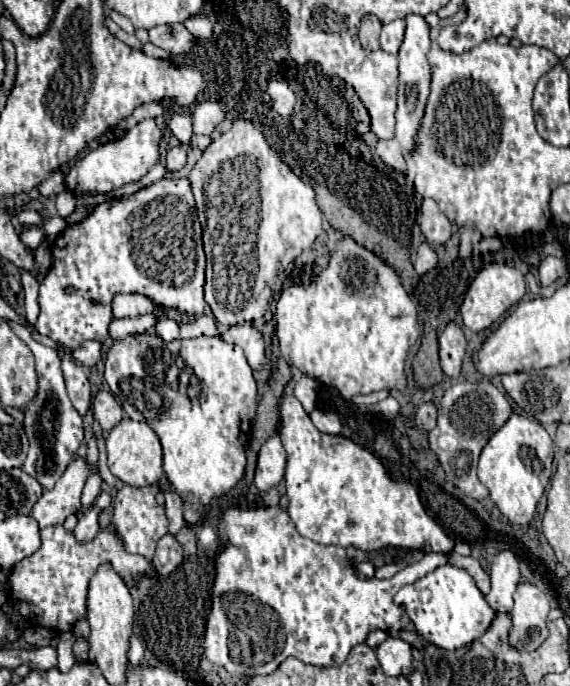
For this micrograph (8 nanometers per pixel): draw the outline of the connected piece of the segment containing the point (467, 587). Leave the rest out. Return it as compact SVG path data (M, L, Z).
M444 564L426 578L402 588L394 600L406 608L420 636L450 652L466 646L466 642L478 640L494 620L494 610L488 606L482 592L474 586L470 574L466 574L466 570L454 568L452 564Z

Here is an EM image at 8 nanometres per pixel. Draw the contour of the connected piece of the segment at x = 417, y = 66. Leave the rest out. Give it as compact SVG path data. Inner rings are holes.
M408 14L404 20L406 20L406 34L398 52L400 86L398 86L398 110L396 110L396 140L402 144L404 154L408 154L414 146L414 134L418 134L418 126L430 92L430 64L426 60L426 54L430 50L430 26L418 14Z

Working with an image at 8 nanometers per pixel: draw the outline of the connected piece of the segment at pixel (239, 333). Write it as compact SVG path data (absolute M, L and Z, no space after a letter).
M244 324L244 326L232 326L228 328L222 338L230 344L238 344L242 346L242 350L246 352L248 364L252 370L260 372L264 368L266 362L266 344L262 338L262 332L258 332L254 326Z

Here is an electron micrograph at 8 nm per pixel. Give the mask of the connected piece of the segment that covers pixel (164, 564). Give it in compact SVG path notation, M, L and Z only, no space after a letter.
M172 534L160 538L152 562L158 574L170 574L182 562L182 548Z

